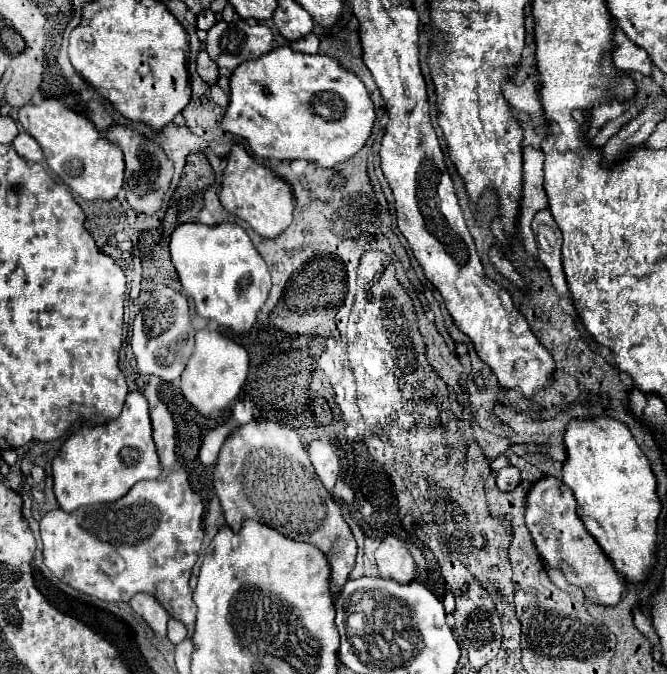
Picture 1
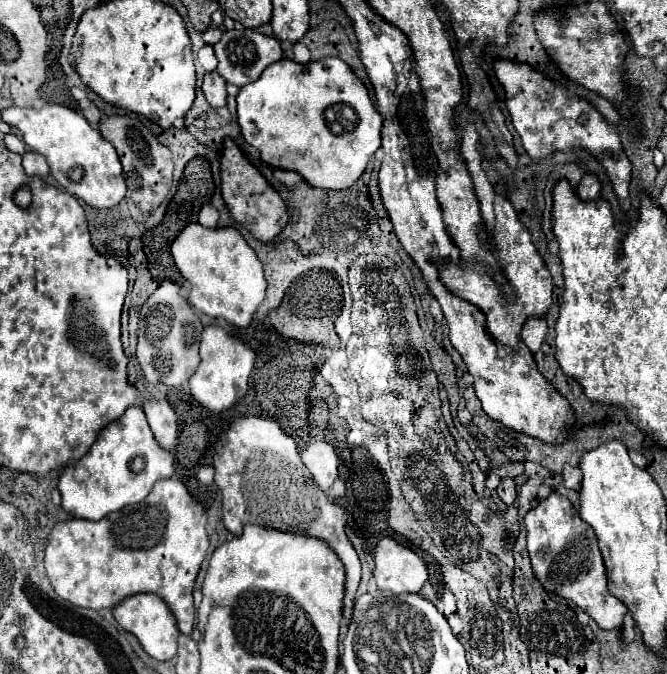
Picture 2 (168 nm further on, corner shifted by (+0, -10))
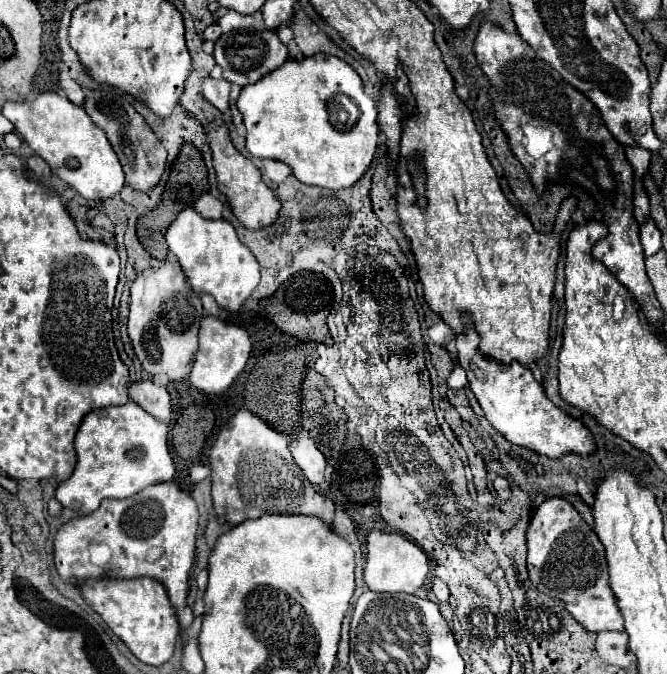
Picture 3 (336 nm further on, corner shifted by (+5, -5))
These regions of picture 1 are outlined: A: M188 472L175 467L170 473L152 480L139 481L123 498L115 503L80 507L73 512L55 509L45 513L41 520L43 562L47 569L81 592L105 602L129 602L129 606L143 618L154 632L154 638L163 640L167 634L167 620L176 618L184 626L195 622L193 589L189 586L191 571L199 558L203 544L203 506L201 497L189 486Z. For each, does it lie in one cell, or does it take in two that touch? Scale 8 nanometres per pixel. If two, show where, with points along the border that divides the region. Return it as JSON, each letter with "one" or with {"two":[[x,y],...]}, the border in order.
{"A":{"two":[[129,601],[136,593],[146,592],[151,594],[170,616]]}}

